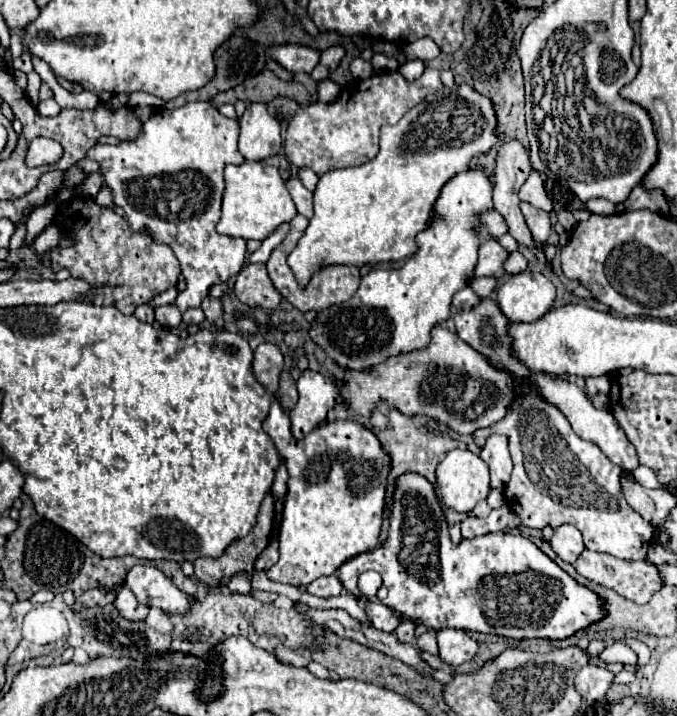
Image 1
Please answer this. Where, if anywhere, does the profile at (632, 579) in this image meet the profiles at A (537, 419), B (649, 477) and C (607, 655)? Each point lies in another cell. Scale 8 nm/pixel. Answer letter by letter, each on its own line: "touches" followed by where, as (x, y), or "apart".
A: touches (614, 556)
B: apart
C: apart

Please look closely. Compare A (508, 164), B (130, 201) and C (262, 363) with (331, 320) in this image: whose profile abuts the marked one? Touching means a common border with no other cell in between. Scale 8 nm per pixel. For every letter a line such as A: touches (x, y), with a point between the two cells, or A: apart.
A: touches (491, 197)
B: apart
C: apart

